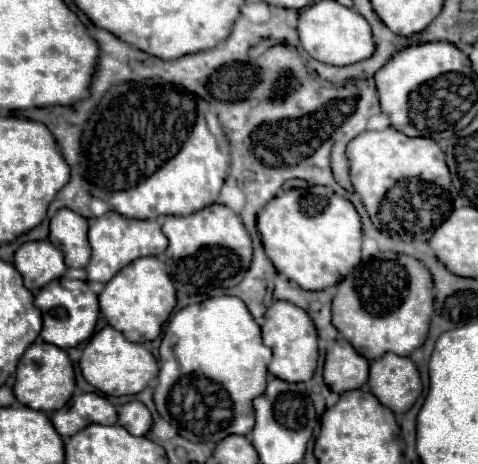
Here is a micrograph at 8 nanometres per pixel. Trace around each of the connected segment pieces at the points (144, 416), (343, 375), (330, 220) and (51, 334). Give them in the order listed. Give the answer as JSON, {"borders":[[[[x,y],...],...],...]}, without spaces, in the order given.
{"borders":[[[[131,400],[121,408],[119,424],[133,436],[145,436],[151,428],[151,412],[139,400]]],[[[339,338],[327,350],[323,378],[337,394],[361,388],[369,378],[369,362],[359,356],[345,338]]],[[[329,188],[289,190],[273,198],[257,216],[265,254],[279,274],[303,290],[325,290],[345,278],[361,262],[361,218],[355,206]]],[[[61,278],[53,280],[45,288],[41,288],[35,296],[35,306],[41,310],[43,316],[43,330],[41,338],[49,344],[55,344],[59,348],[71,348],[79,346],[81,342],[89,340],[95,332],[97,316],[99,316],[99,302],[97,294],[93,294],[83,280],[71,280],[71,278]]]]}

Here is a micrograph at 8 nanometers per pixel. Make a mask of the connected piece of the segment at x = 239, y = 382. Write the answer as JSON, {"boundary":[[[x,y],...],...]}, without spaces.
{"boundary":[[[215,296],[201,304],[191,304],[173,314],[167,324],[161,348],[161,370],[153,390],[157,412],[191,442],[219,442],[231,434],[249,434],[255,424],[253,398],[265,392],[267,364],[271,350],[263,344],[261,328],[253,320],[245,302],[237,296]]]}

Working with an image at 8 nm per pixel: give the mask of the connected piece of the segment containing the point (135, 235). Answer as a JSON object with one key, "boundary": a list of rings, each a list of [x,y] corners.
{"boundary":[[[111,210],[101,218],[95,218],[89,226],[89,244],[93,248],[87,270],[87,280],[91,282],[109,282],[123,266],[131,264],[143,256],[163,256],[167,250],[167,236],[161,232],[161,224],[157,220],[135,220],[125,218],[119,212]]]}

